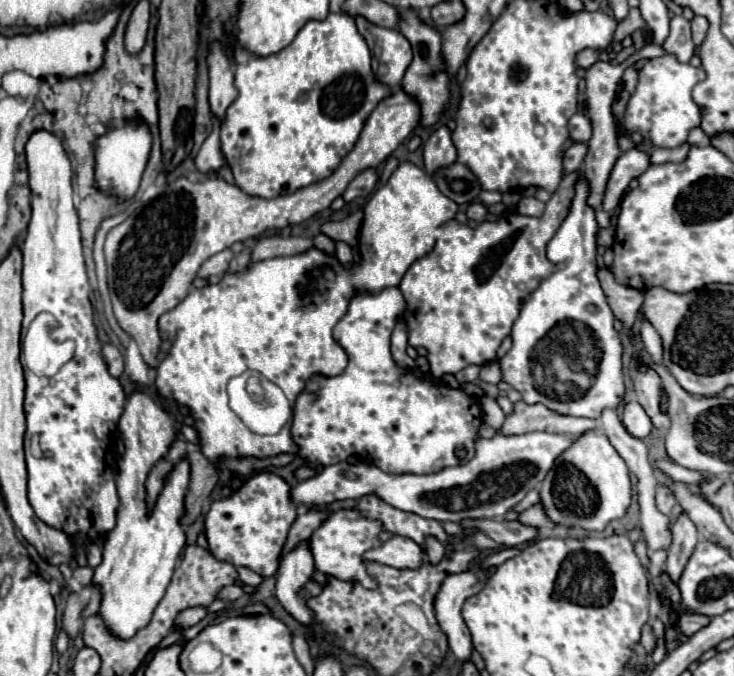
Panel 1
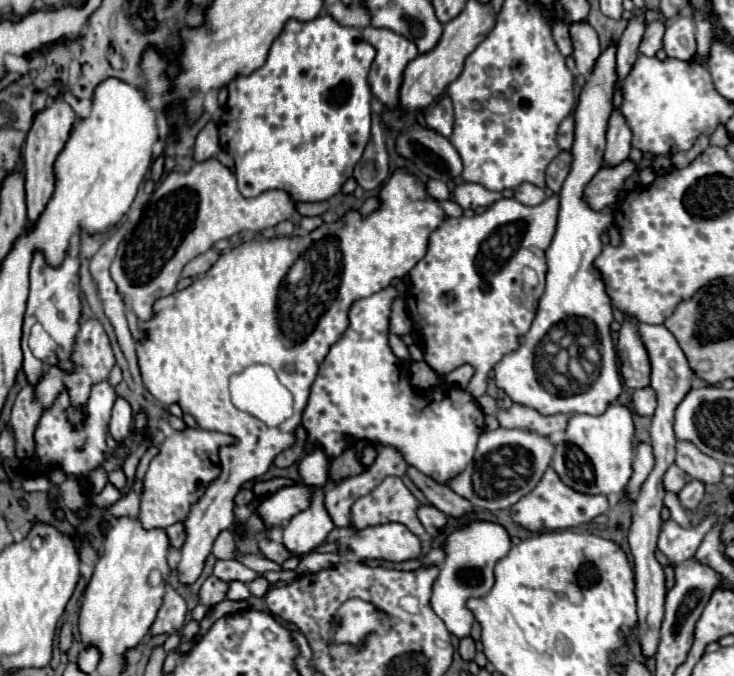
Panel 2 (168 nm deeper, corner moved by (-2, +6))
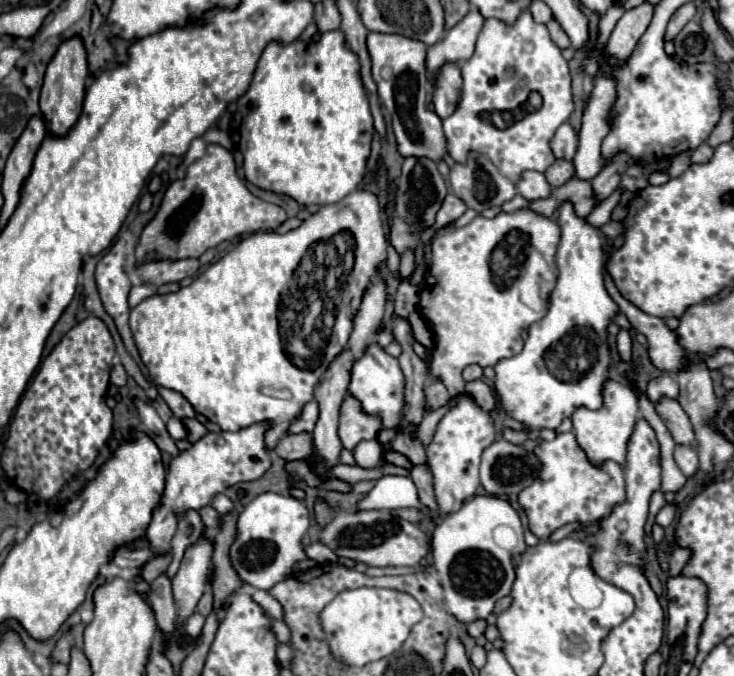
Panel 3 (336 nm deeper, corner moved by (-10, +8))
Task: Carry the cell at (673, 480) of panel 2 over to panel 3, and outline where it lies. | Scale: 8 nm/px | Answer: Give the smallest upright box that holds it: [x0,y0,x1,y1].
[675,444,699,478]

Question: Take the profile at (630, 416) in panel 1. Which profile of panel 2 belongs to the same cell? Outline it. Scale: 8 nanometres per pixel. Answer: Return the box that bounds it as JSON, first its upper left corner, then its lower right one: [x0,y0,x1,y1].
[633,388,657,416]

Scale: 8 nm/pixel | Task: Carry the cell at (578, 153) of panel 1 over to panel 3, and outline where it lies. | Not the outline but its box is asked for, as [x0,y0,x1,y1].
[545,160,575,188]

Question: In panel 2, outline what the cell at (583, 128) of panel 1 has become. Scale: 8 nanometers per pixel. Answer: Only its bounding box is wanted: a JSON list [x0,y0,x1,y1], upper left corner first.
[557,116,575,150]

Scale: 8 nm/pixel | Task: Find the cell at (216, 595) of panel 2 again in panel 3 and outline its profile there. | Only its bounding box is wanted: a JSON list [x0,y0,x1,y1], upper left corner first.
[197,588,213,616]

